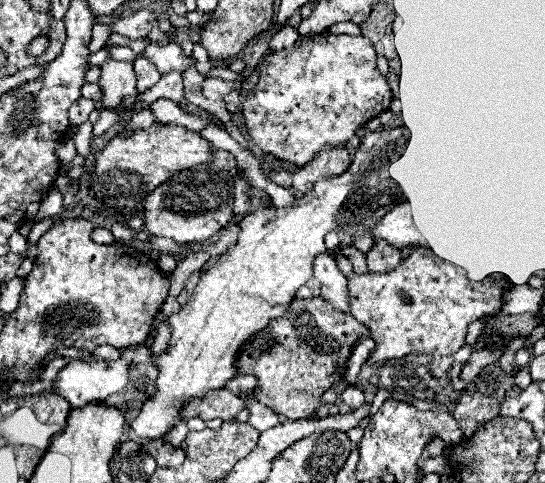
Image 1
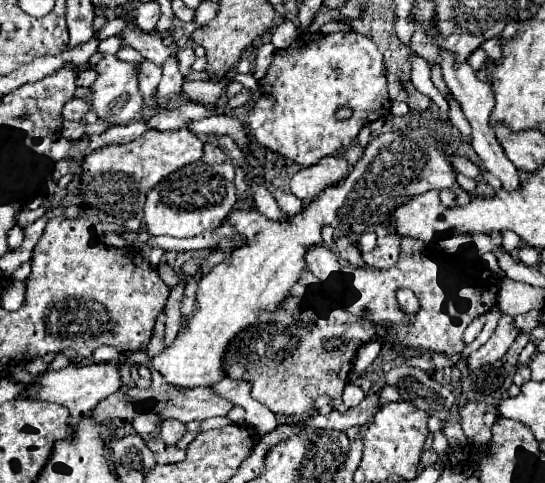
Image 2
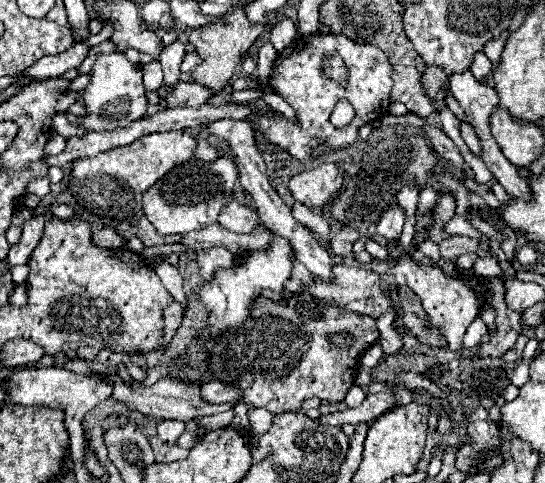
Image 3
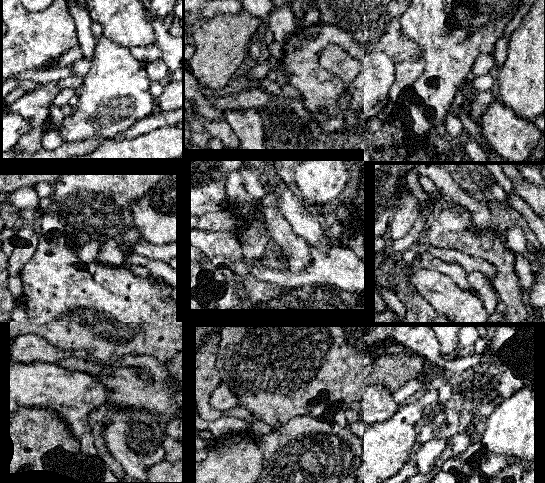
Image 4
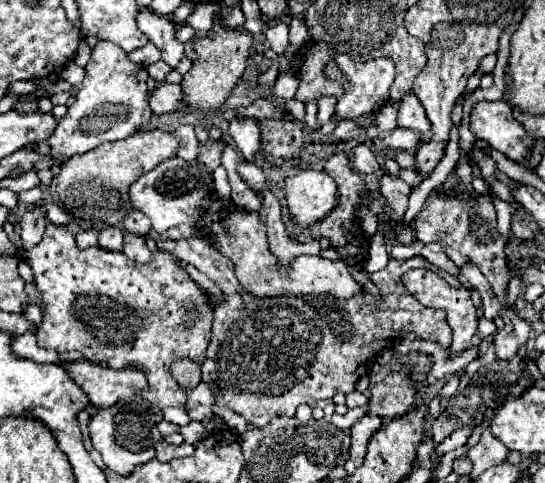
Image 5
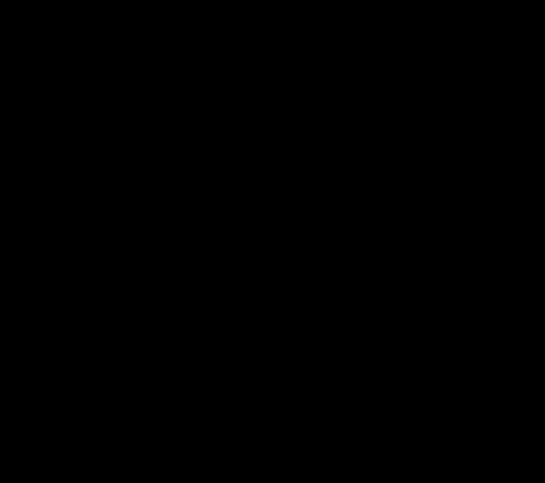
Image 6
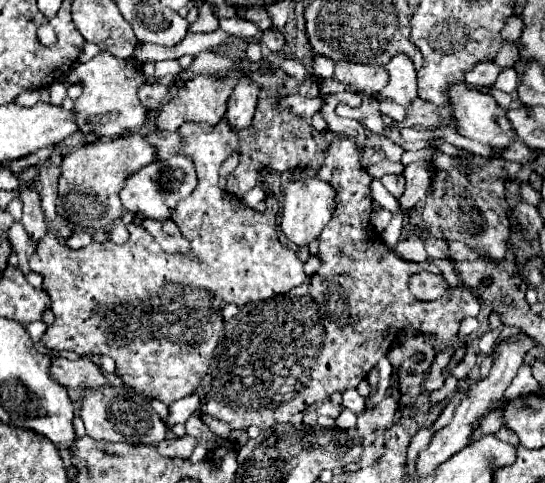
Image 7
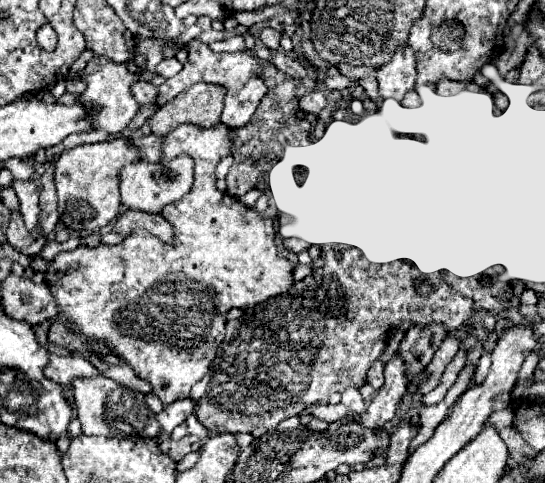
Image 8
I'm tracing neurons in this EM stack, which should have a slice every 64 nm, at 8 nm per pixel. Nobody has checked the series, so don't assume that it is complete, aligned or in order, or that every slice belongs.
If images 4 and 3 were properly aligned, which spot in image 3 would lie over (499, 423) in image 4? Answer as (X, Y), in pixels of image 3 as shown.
(511, 418)

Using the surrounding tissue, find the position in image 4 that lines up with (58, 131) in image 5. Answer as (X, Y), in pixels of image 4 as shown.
(60, 128)

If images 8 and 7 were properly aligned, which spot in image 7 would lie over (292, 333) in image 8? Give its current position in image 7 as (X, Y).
(292, 333)

